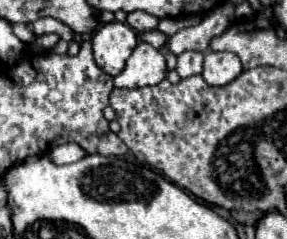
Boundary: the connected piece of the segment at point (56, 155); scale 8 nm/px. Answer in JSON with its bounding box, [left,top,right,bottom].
[48,144,86,166]

